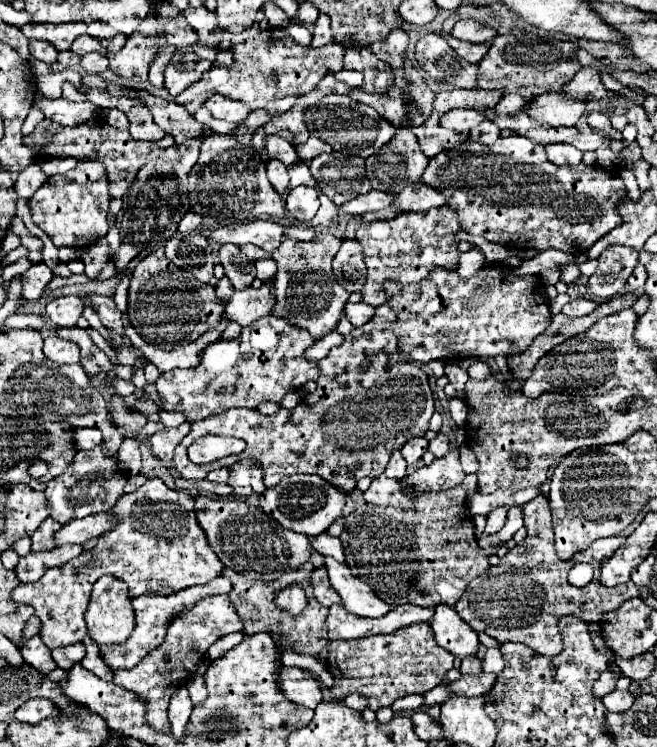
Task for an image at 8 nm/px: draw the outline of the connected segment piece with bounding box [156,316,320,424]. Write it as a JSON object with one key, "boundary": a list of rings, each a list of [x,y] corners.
{"boundary":[[[264,316],[242,328],[238,338],[210,344],[200,354],[200,364],[196,368],[176,368],[160,374],[156,388],[162,408],[168,412],[182,412],[188,422],[194,424],[208,414],[228,408],[258,408],[258,404],[266,400],[280,402],[288,392],[320,376],[318,366],[302,358],[304,350],[312,344],[314,340],[306,330],[276,316]]]}

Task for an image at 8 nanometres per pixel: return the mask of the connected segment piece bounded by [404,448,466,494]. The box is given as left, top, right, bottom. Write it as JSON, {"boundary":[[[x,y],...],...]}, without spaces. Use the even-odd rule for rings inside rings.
{"boundary":[[[452,448],[446,456],[436,458],[430,466],[422,466],[404,480],[410,482],[416,492],[440,492],[440,490],[450,490],[454,486],[460,486],[464,480],[464,470],[460,466],[460,456],[458,450]]]}

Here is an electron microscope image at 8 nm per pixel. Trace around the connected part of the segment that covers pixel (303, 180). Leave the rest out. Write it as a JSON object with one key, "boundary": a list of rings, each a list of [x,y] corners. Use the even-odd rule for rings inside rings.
{"boundary":[[[298,162],[298,166],[290,166],[290,168],[288,168],[288,174],[290,174],[290,186],[288,186],[288,190],[296,188],[296,186],[300,186],[300,184],[316,188],[316,180],[312,178],[306,162]]]}

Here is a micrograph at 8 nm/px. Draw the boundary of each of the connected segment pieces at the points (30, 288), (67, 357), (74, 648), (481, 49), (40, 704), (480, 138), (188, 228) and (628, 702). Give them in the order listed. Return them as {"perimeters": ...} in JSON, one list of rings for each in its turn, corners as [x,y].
{"perimeters":[[[[44,262],[32,264],[30,272],[26,276],[22,276],[22,296],[26,300],[40,298],[44,286],[50,282],[50,278],[52,278],[52,270]]],[[[58,336],[44,338],[43,352],[48,360],[58,364],[76,364],[80,360],[80,350],[74,342],[62,340]]],[[[72,644],[72,646],[66,646],[66,648],[60,648],[60,650],[54,650],[52,652],[52,658],[56,660],[56,664],[62,668],[62,670],[68,670],[70,666],[74,666],[76,662],[80,662],[84,658],[86,650],[84,650],[84,644]]],[[[450,34],[444,36],[444,38],[446,38],[446,42],[448,42],[462,58],[466,58],[470,64],[478,64],[478,62],[486,56],[486,52],[488,52],[488,48],[490,48],[490,44],[470,44],[470,42],[456,40],[456,38],[452,38]]],[[[34,698],[30,702],[24,702],[14,714],[18,722],[28,722],[28,724],[38,724],[48,716],[58,716],[58,708],[52,702],[46,702],[44,698]]],[[[485,119],[478,126],[477,133],[474,134],[473,139],[480,144],[493,145],[500,137],[500,128],[491,120]]],[[[189,211],[180,221],[177,231],[182,234],[191,233],[199,227],[201,221],[202,216]]],[[[614,690],[614,692],[606,694],[606,696],[602,698],[602,702],[604,702],[604,706],[606,706],[610,712],[624,712],[626,708],[630,708],[630,706],[632,706],[634,696],[632,696],[630,692]]]]}

